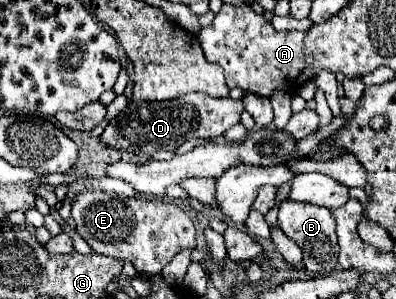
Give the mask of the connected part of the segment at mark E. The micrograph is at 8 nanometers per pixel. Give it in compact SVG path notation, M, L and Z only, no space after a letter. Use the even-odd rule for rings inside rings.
M82 190L72 200L72 218L78 234L94 248L96 254L130 260L138 272L156 276L184 248L196 246L194 224L176 204L162 200L120 198L104 190Z

